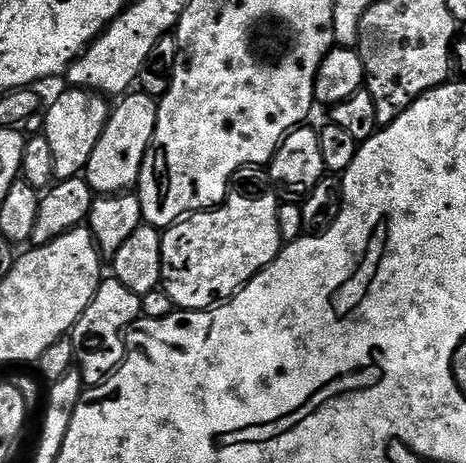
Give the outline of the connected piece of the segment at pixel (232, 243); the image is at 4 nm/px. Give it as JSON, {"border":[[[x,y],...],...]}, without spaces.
{"border":[[[267,189],[261,194],[229,193],[222,205],[190,214],[163,231],[160,281],[173,307],[211,310],[233,298],[278,257],[282,249],[278,228],[281,199],[275,189]]]}

